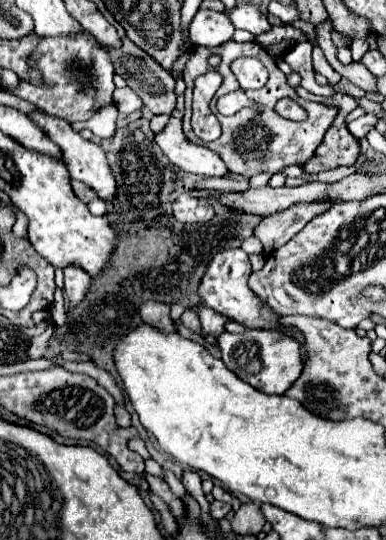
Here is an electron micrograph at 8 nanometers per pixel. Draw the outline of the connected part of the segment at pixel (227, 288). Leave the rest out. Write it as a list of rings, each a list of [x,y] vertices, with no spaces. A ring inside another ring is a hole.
[[[229,248],[229,250],[215,254],[215,258],[209,262],[209,266],[201,278],[201,286],[197,290],[201,302],[205,306],[217,310],[219,314],[229,316],[235,322],[245,324],[249,328],[265,328],[265,330],[279,328],[279,324],[277,324],[279,316],[249,290],[249,286],[247,286],[249,274],[251,274],[251,264],[249,264],[247,254],[241,248]]]

